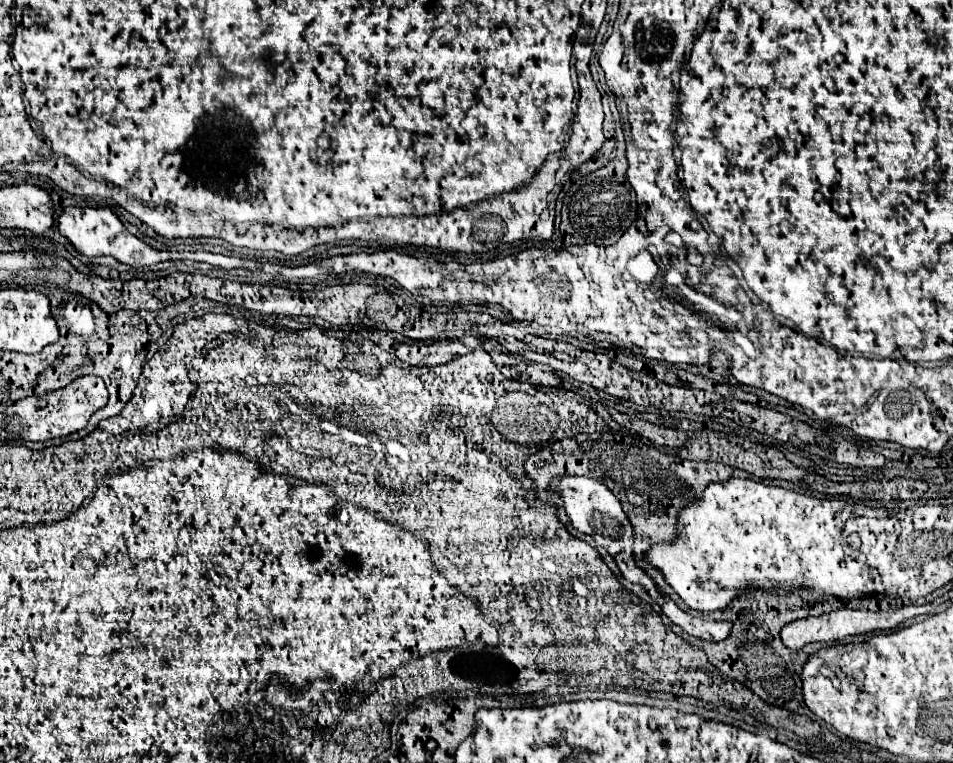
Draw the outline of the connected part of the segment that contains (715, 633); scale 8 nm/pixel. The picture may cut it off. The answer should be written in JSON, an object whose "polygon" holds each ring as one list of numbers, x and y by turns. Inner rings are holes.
{"polygon":[[673,601,673,625,679,625,687,635,699,637,703,641,713,641,713,643,723,641,731,631,731,625,725,621,707,621,707,619,691,617,689,613,681,611,675,605,675,601]]}

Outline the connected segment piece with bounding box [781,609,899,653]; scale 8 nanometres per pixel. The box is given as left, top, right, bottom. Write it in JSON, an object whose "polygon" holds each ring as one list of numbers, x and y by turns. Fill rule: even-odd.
{"polygon":[[839,609,827,615,819,615,819,617,807,617,807,619,797,619,793,623,789,623,787,627,783,627,781,631,781,641,783,645,797,653,801,651,805,645,809,643,835,643,841,641,845,637,851,635,861,635,861,633,871,633,871,631,879,631,879,629,891,629,895,623,895,619,889,619,887,611,881,613,871,613,871,611,851,611,851,609]]}

